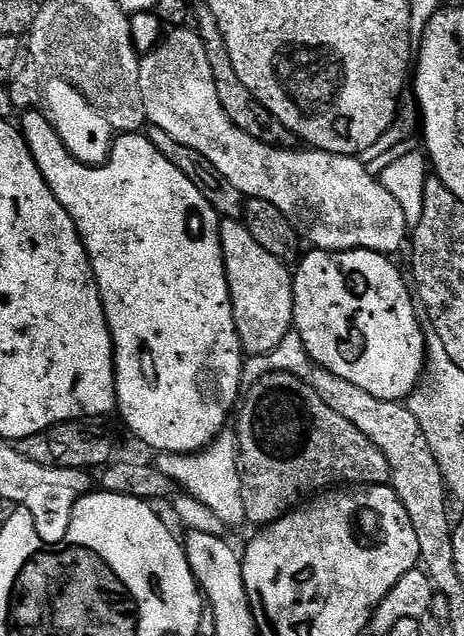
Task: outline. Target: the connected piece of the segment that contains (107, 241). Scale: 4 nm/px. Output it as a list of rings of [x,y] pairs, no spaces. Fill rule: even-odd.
[[[30,110],[20,123],[22,137],[30,148],[32,158],[44,174],[44,182],[56,194],[60,206],[68,210],[72,222],[78,227],[78,233],[82,236],[82,245],[86,247],[86,253],[90,259],[90,265],[94,271],[94,281],[98,283],[98,293],[104,306],[106,321],[110,327],[110,336],[114,340],[114,377],[116,378],[116,390],[118,391],[117,415],[122,415],[122,420],[147,444],[150,448],[155,448],[155,453],[171,452],[172,454],[184,454],[189,456],[191,452],[200,452],[207,448],[215,438],[227,427],[226,419],[231,419],[236,405],[240,400],[240,393],[243,391],[242,366],[244,363],[244,349],[240,342],[240,334],[236,330],[236,318],[232,310],[232,300],[228,290],[228,278],[226,277],[226,267],[222,257],[222,239],[220,230],[222,229],[220,217],[216,209],[204,198],[198,185],[183,174],[152,142],[145,134],[127,134],[118,137],[114,141],[113,148],[108,153],[106,168],[89,168],[89,163],[83,162],[79,157],[73,156],[64,146],[58,131],[47,113],[42,110]]]

